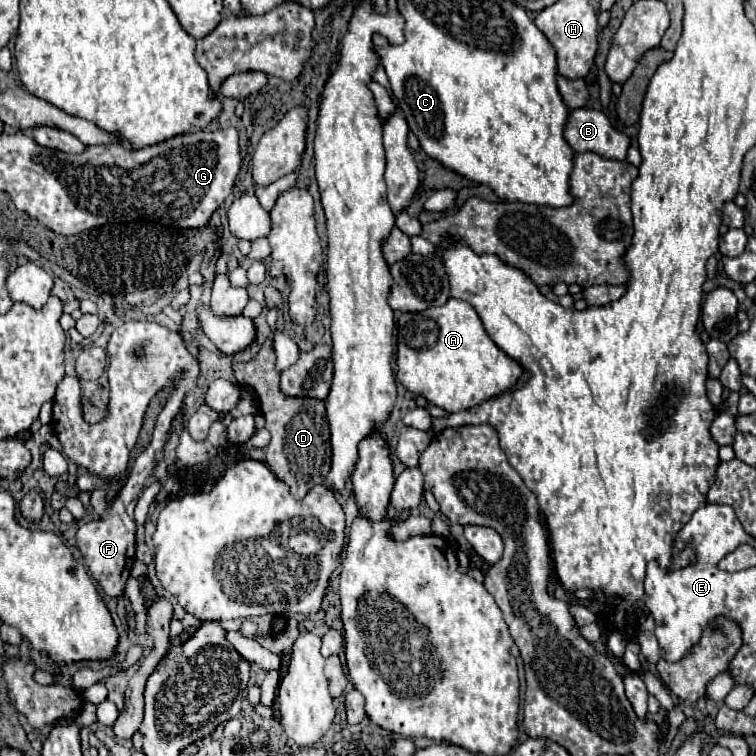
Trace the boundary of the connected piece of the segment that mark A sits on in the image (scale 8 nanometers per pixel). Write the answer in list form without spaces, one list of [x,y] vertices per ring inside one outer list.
[[[448,298],[444,306],[406,312],[398,318],[396,366],[396,378],[408,392],[424,396],[446,412],[474,408],[516,386],[522,376],[522,366],[490,340],[476,310],[456,298]]]

